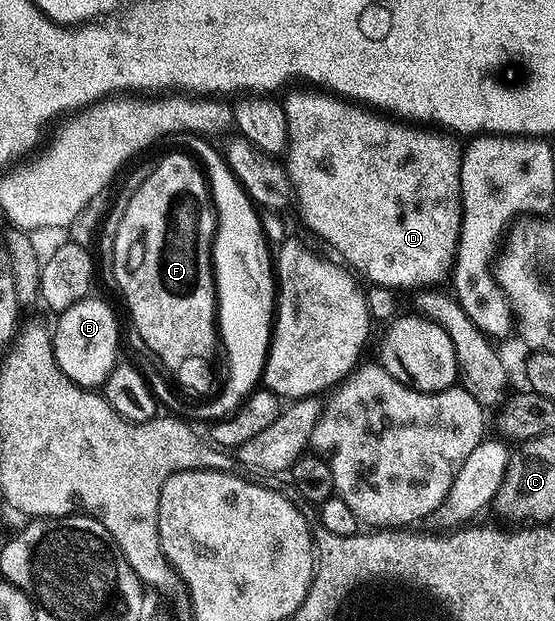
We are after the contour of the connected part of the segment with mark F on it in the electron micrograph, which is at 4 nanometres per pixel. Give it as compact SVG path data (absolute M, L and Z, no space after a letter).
M185 151L167 154L153 170L146 172L140 187L129 194L127 211L123 211L119 231L115 231L115 288L129 308L133 329L149 341L151 348L157 349L159 356L165 357L165 365L177 376L178 383L193 393L214 392L213 356L219 353L217 290L213 276L216 231L217 214L213 212L207 178L198 162Z

